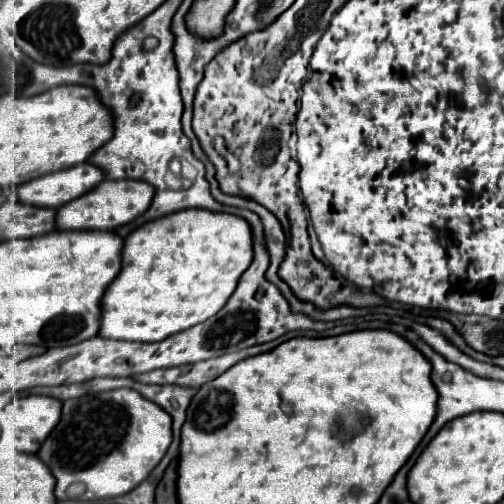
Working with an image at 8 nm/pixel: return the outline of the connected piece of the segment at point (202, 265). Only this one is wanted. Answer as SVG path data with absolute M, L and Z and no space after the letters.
M204 208L178 210L150 220L128 234L122 250L122 270L102 300L100 336L130 342L158 342L214 316L232 296L240 276L252 262L250 224L234 214L212 212Z

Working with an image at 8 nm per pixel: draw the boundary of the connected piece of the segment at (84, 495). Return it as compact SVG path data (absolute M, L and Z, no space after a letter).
M116 388L96 394L86 394L76 400L66 400L62 408L62 420L50 434L50 438L38 450L42 462L52 468L56 478L58 500L104 500L122 496L134 490L164 458L172 442L172 418L170 414L130 388Z

